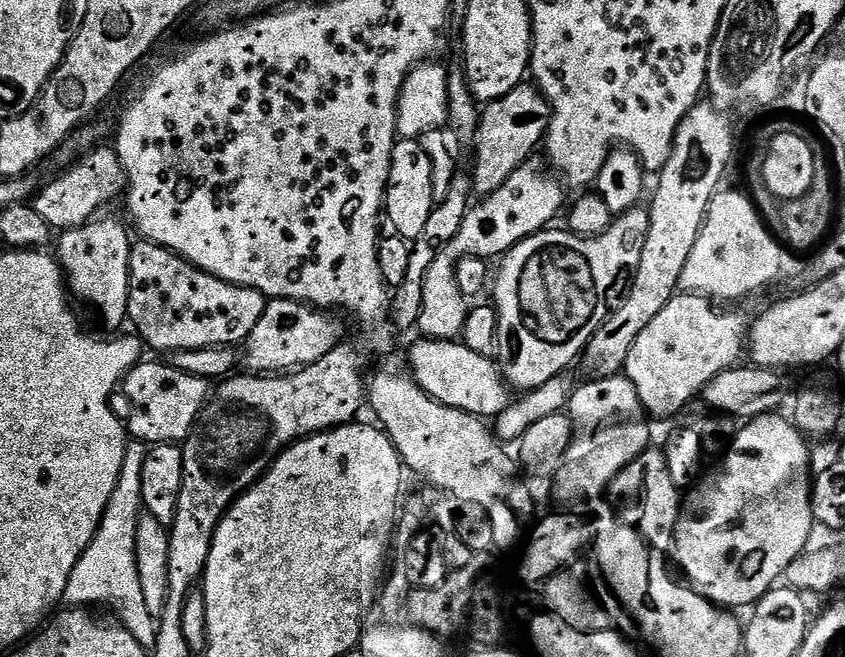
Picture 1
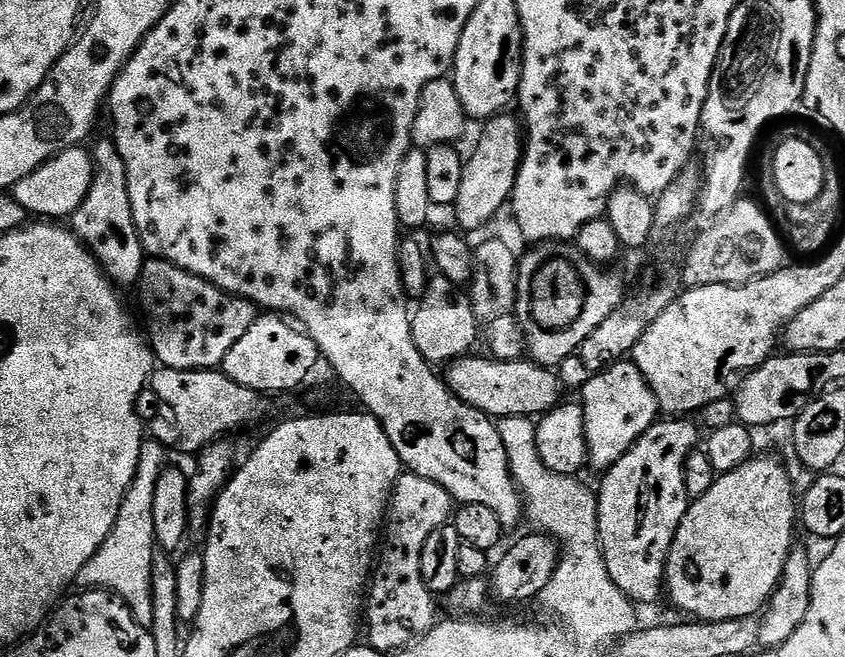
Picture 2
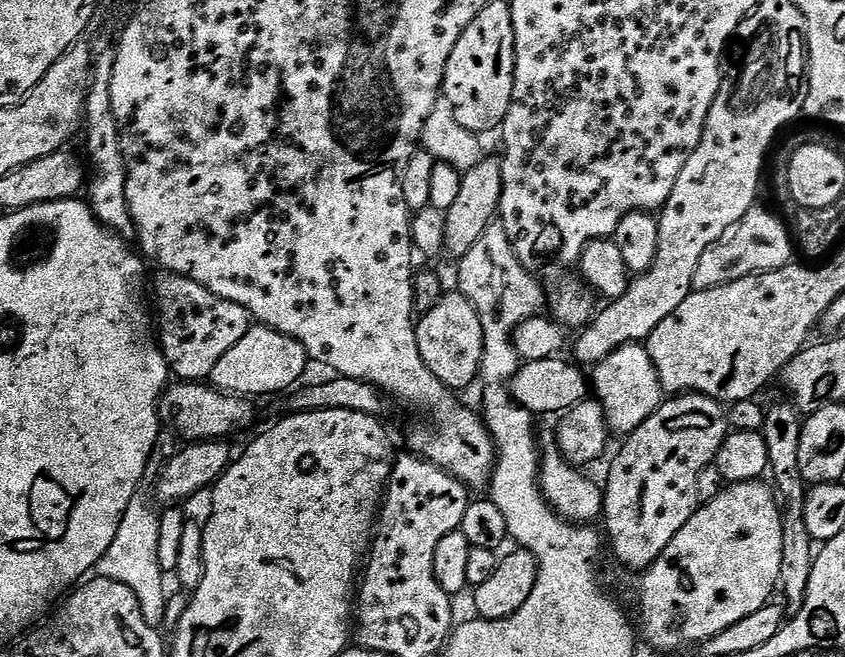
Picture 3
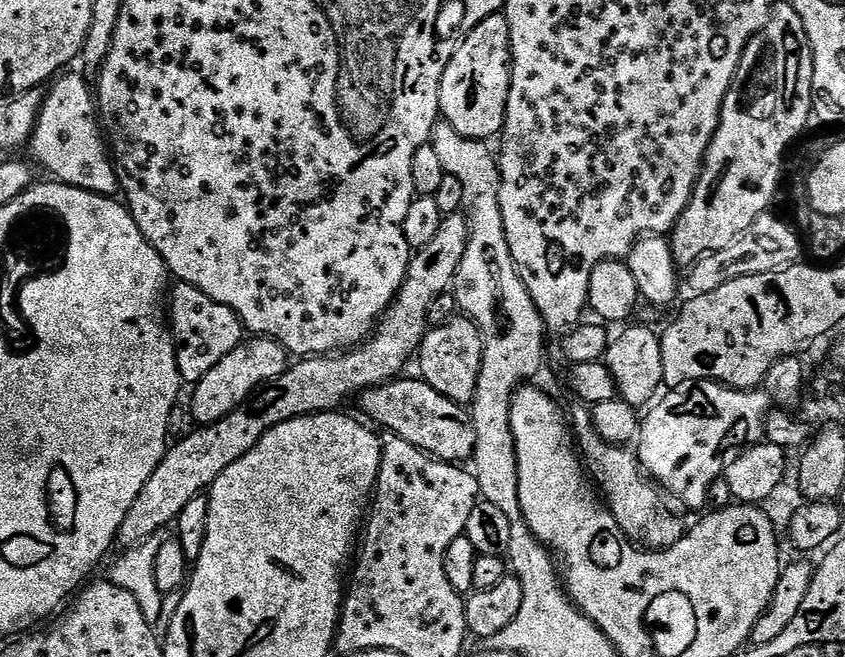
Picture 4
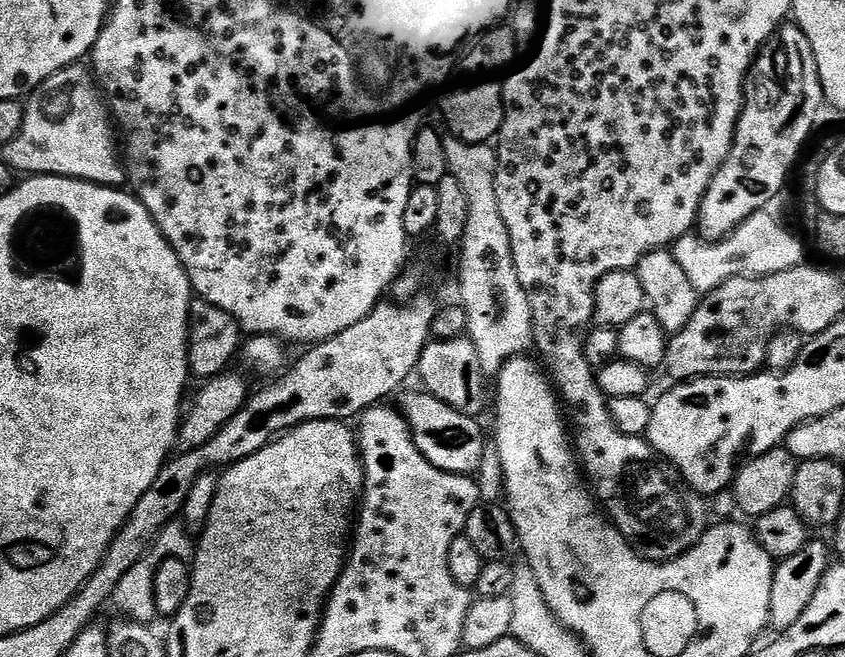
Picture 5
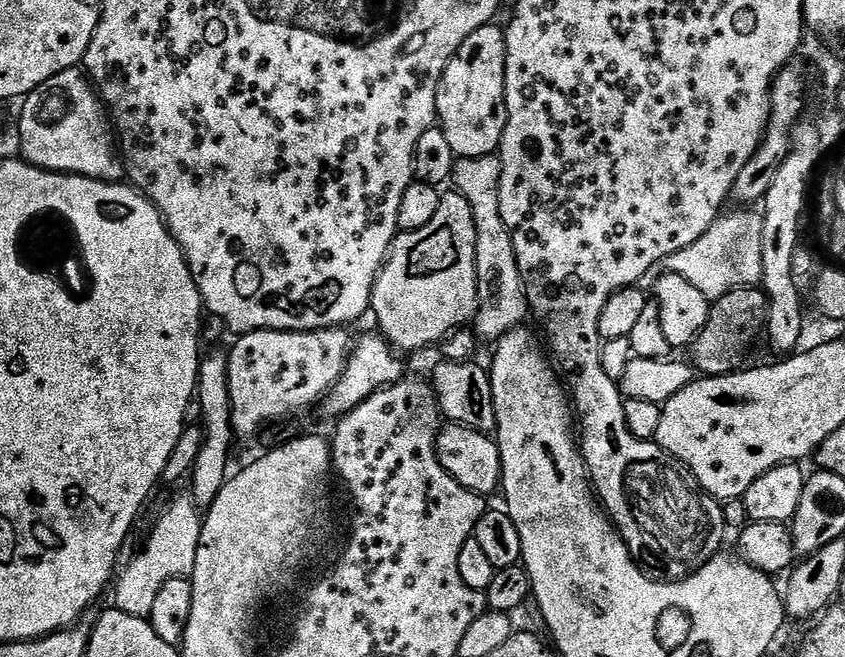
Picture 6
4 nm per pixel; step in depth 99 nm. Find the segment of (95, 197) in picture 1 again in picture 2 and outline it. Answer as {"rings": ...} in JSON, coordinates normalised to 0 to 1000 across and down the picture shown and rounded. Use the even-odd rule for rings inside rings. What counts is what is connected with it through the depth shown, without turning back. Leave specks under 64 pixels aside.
{"rings":[[[91,222],[73,228],[60,237],[50,253],[45,253],[26,277],[13,288],[14,298],[22,311],[43,332],[84,332],[88,320],[97,314],[102,295],[107,289],[107,277],[111,265],[109,233],[103,224]]]}

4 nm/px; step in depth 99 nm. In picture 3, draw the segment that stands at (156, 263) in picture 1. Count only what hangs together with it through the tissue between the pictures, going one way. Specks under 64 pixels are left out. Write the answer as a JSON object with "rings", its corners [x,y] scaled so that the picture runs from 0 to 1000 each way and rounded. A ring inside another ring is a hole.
{"rings":[[[195,412],[188,419],[185,434],[181,438],[179,434],[178,451],[185,455],[182,487],[187,495],[187,522],[202,571],[213,581],[245,580],[253,557],[299,498],[301,489],[282,460],[258,454],[258,447],[225,423]]]}

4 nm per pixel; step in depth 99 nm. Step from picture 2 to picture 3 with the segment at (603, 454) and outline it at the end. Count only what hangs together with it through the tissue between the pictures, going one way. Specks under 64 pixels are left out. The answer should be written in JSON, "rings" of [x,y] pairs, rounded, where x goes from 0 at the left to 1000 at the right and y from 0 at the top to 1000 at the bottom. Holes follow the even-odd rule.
{"rings":[[[761,522],[742,524],[722,545],[704,556],[698,566],[698,584],[703,592],[704,607],[709,609],[720,638],[720,650],[725,659],[735,658],[735,665],[742,667],[769,630],[780,624],[788,598],[781,589],[779,563],[769,545],[766,528]]]}

